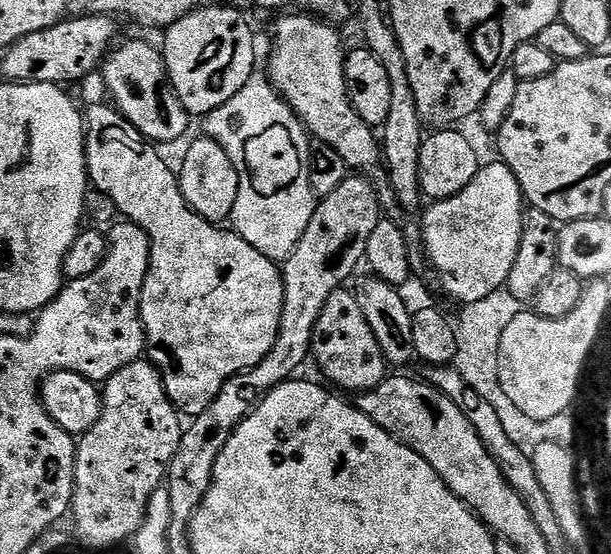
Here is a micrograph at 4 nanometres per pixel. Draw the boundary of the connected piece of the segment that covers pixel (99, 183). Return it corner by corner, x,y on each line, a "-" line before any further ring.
95,103
85,111
87,177
94,190
113,197
119,215
136,223
149,237
149,273
141,289
139,317
147,335
146,358
161,373
165,393
183,417
205,413
213,397
234,375
256,367
273,349
283,312
283,272
274,259
257,253
233,229
205,221
189,206
179,188
179,176
154,151
148,140
114,106

